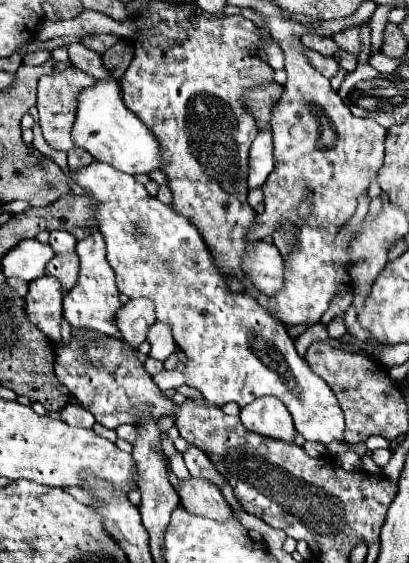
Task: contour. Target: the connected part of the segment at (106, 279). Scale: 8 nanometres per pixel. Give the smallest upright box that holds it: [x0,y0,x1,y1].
[64,228,122,336]

